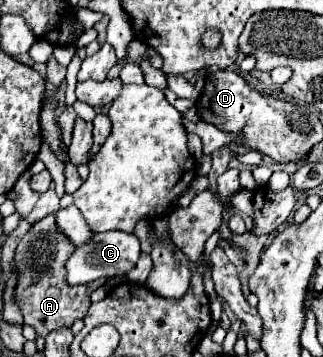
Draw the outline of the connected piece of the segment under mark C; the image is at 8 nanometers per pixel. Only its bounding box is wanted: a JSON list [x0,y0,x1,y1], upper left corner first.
[66,231,140,285]

